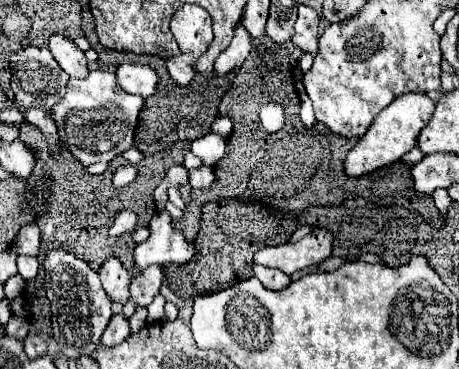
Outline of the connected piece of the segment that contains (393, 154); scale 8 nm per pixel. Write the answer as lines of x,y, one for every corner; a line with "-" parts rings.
411,92
411,94
401,94
399,98
395,98
387,108
383,108
379,112
379,116
373,120
371,128
367,130
367,134
347,154
347,158
345,158
347,176
370,174
379,168
393,164
403,154
413,150
417,146
417,136
423,130
423,126
429,122
433,110
435,110
435,102
427,94

